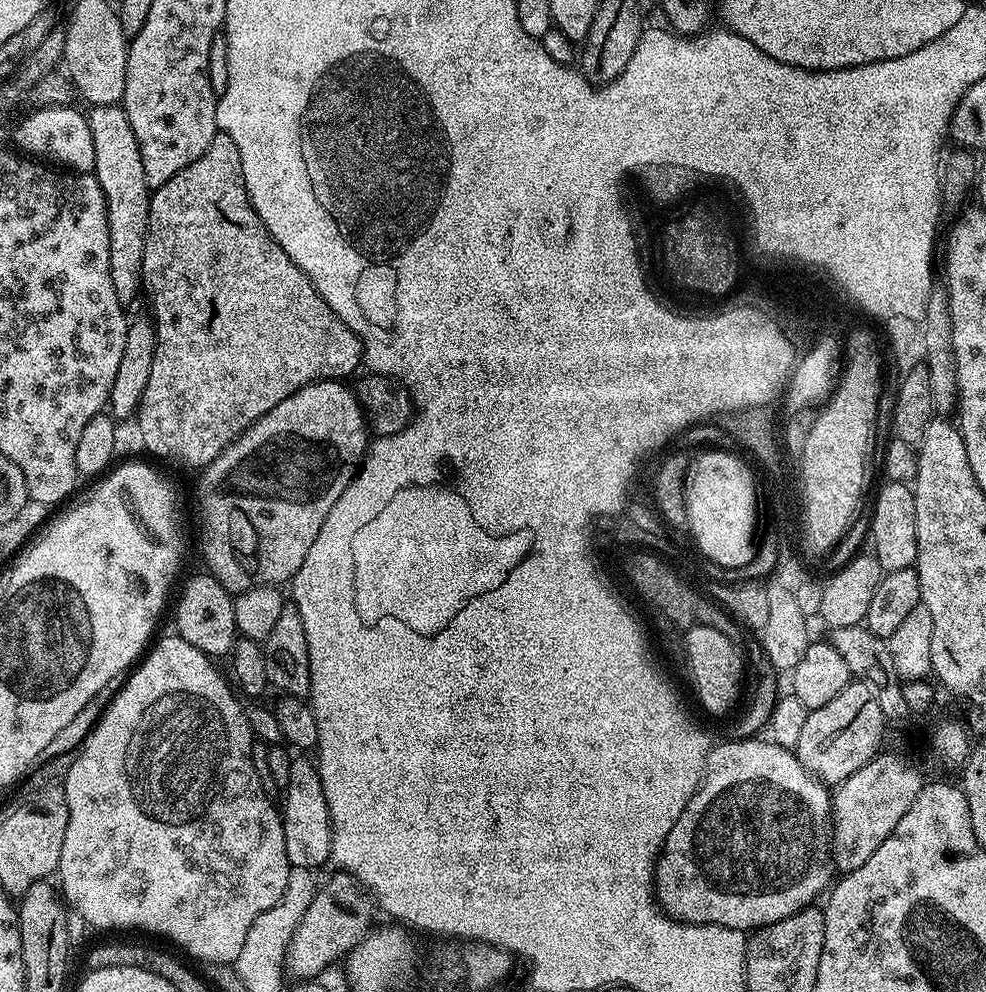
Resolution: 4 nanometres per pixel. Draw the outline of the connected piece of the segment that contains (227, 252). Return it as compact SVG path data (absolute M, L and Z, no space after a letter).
M217 131L216 137L210 142L210 146L206 150L206 154L202 154L202 158L198 158L194 162L187 164L182 170L178 170L178 174L174 174L174 178L170 178L170 182L166 182L162 187L155 189L151 193L148 201L148 233L146 234L146 254L142 258L142 274L140 275L140 283L145 293L152 295L152 312L151 319L156 325L156 349L154 350L154 366L150 366L150 378L146 382L146 390L142 394L142 402L140 403L140 411L138 413L138 421L140 420L140 440L144 443L144 448L152 456L157 456L160 460L177 460L180 464L185 464L188 468L196 468L195 470L203 470L210 462L214 462L214 458L218 458L218 454L222 454L222 450L226 450L231 444L236 443L240 435L251 426L258 418L262 418L262 414L266 414L270 410L274 410L274 406L278 406L278 402L283 402L286 398L290 398L290 394L294 394L302 386L307 384L315 384L318 380L344 380L355 370L361 367L364 358L364 343L354 334L354 330L350 330L350 326L346 326L346 322L342 322L342 318L338 318L338 314L334 314L334 310L330 310L330 306L326 306L326 302L322 298L322 294L318 294L318 290L314 286L314 282L310 282L310 278L298 266L294 266L294 262L286 254L286 250L282 250L282 246L278 246L278 242L266 230L266 226L262 222L262 218L258 218L258 214L253 210L252 203L248 201L248 191L244 185L244 175L242 174L242 158L238 154L238 146L234 146L234 138L230 138L222 131Z

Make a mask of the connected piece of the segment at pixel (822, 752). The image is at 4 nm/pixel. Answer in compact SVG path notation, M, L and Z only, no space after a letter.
M849 682L826 706L809 711L802 734L794 749L807 772L828 786L838 786L854 770L862 770L881 751L886 721L874 696L874 689L863 682Z

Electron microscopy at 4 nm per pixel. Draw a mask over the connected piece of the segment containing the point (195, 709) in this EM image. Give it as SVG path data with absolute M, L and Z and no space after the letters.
M171 635L162 637L160 641L157 639L156 648L155 644L149 647L143 659L131 669L130 675L123 681L125 684L117 690L116 697L109 702L108 709L101 714L100 721L93 726L84 745L78 748L74 766L70 766L64 775L62 787L68 807L68 821L66 838L62 838L58 886L67 907L76 908L75 915L89 929L141 928L144 932L157 932L173 940L182 951L189 952L196 960L231 965L242 950L242 942L246 942L246 933L250 931L254 918L258 918L262 910L270 910L270 906L274 906L284 896L289 864L283 822L277 805L275 808L268 801L269 793L258 783L258 764L252 754L254 737L248 725L245 705L240 705L241 697L234 691L229 677L224 677L212 665L215 664L213 657L198 650L198 646L190 646L190 642L183 640L180 635Z

